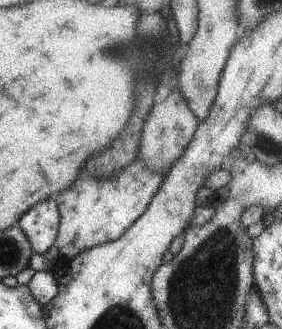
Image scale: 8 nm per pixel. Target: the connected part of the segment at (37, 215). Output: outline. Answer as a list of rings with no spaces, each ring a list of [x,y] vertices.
[[[54,197],[34,205],[18,221],[33,254],[45,255],[54,245],[60,224],[59,207]]]

